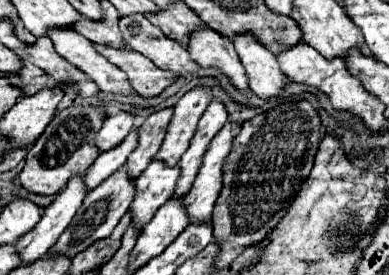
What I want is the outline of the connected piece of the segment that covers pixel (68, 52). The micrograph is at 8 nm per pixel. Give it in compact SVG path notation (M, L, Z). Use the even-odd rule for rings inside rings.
M50 30L50 40L54 42L56 52L72 62L78 70L88 74L102 92L118 94L118 96L130 96L134 94L134 88L130 86L126 74L108 62L102 54L98 54L90 40L82 38L74 30Z

